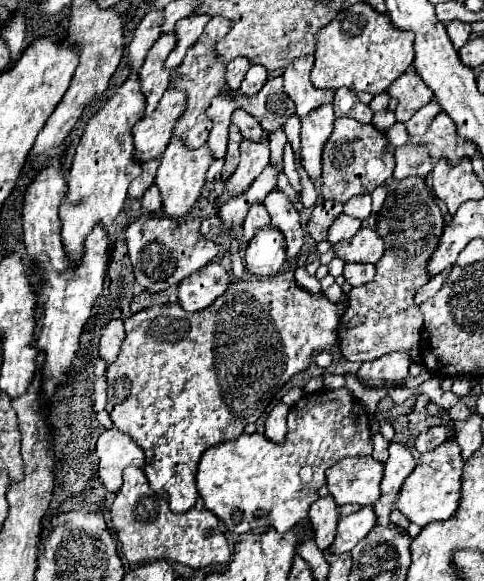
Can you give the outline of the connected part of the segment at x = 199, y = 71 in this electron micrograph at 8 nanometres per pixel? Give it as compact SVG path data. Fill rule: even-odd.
M212 17L202 33L202 37L198 39L198 43L188 51L188 55L184 57L182 65L178 67L178 75L174 77L174 81L170 83L172 89L182 89L188 91L188 101L186 101L186 113L178 119L176 127L174 127L174 135L180 135L184 139L184 143L192 149L198 149L200 145L206 143L206 135L210 133L210 117L206 115L206 109L210 107L210 99L214 99L218 95L218 91L222 91L222 87L226 87L226 63L222 63L220 59L216 59L216 51L214 45L220 37L226 35L226 31L230 29L230 21L228 19L218 19Z

